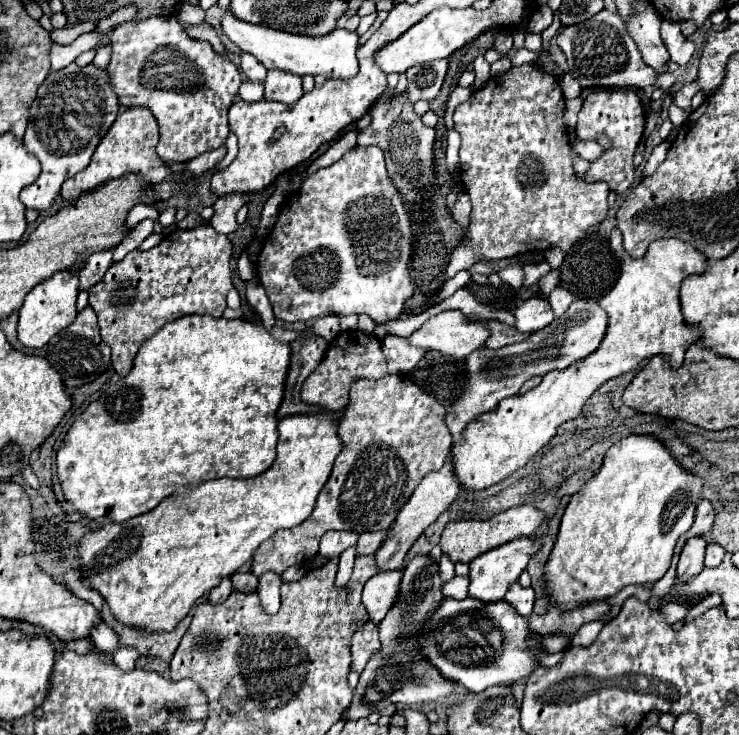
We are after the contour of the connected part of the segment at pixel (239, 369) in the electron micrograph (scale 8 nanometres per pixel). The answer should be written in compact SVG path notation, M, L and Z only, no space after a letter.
M182 316L162 330L152 334L142 346L134 360L134 368L128 376L124 376L118 384L108 388L100 400L92 402L82 416L70 426L68 434L64 436L56 464L58 464L58 478L62 482L62 490L68 502L72 502L82 514L92 520L110 520L110 522L124 522L134 516L146 514L154 510L164 498L172 496L180 486L196 486L206 480L218 478L254 478L266 472L274 458L276 458L276 442L278 442L278 418L276 412L284 400L284 382L290 366L292 348L288 342L278 342L262 324L252 324L248 320L226 320L226 318L210 318L210 316Z

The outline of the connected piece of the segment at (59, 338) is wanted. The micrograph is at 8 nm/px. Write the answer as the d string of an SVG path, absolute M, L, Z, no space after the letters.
M90 306L76 316L72 326L68 326L64 332L58 332L48 342L46 360L62 376L62 380L64 380L64 384L68 388L78 388L78 386L90 384L110 368L110 348L100 336L96 314L94 314L94 310Z

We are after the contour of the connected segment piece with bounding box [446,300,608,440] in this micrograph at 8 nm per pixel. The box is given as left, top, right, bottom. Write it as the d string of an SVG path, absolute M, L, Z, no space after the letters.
M574 300L566 316L556 318L546 328L534 332L528 340L500 350L484 348L484 352L472 352L472 356L466 358L468 380L464 386L464 394L450 406L446 416L452 438L460 440L462 430L466 428L468 422L472 422L484 412L492 412L500 400L518 394L522 384L532 376L536 374L544 376L552 370L564 370L576 360L590 356L606 336L606 328L608 314L598 306L596 300Z

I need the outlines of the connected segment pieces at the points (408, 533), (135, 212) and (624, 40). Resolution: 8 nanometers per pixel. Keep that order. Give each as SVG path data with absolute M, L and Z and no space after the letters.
M450 458L446 460L444 468L440 472L430 472L422 484L414 490L412 498L406 502L406 506L400 510L396 524L392 524L392 532L396 532L396 536L392 536L392 540L388 540L388 544L384 544L384 548L380 548L380 552L376 552L376 560L380 564L380 570L402 570L404 568L404 558L408 554L408 550L412 548L412 544L420 538L420 534L442 514L450 508L450 504L458 498L460 492L460 484L456 482L456 476L452 472L452 464Z
M137 204L130 210L127 217L128 219L126 220L125 226L126 228L131 229L144 218L150 218L154 222L158 221L159 213L155 207Z
M602 10L592 20L576 26L566 26L556 36L556 44L566 54L570 74L582 88L646 88L656 82L660 72L648 68L640 52L624 28L620 14Z

